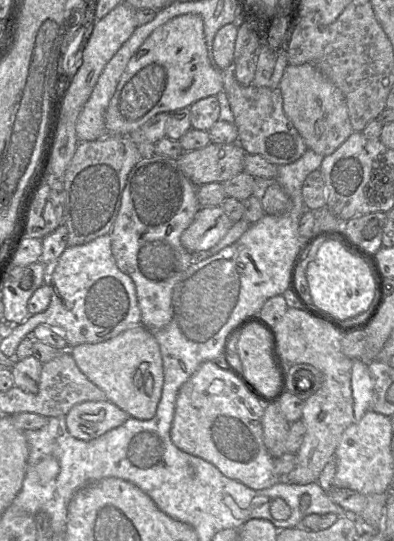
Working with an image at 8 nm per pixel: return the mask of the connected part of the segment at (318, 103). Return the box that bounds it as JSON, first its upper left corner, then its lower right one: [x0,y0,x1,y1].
[279,64,352,156]

